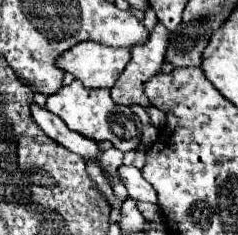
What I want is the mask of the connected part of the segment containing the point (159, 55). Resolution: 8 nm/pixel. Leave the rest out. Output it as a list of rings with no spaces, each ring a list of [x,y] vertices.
[[[157,24],[151,30],[147,44],[131,48],[131,62],[125,66],[115,86],[111,88],[111,98],[117,104],[123,106],[139,104],[145,110],[151,108],[149,98],[145,98],[145,84],[161,70],[165,62],[167,34],[169,30],[163,24]]]

